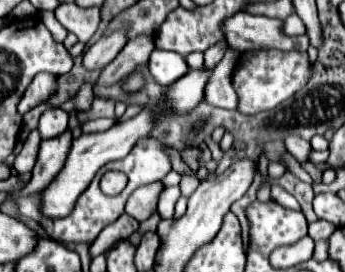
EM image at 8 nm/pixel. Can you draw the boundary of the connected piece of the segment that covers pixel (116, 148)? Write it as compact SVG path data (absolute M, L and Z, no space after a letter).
M141 111L127 121L119 121L117 125L113 125L111 129L107 129L103 133L91 133L91 135L81 135L81 137L73 139L71 151L67 155L63 169L59 171L59 175L55 175L55 179L41 193L41 207L39 207L41 215L43 217L67 217L73 211L75 201L79 199L83 189L87 189L89 183L93 181L95 173L109 161L123 159L133 149L137 139L149 135L149 131L153 129L153 117L155 117L155 113Z

